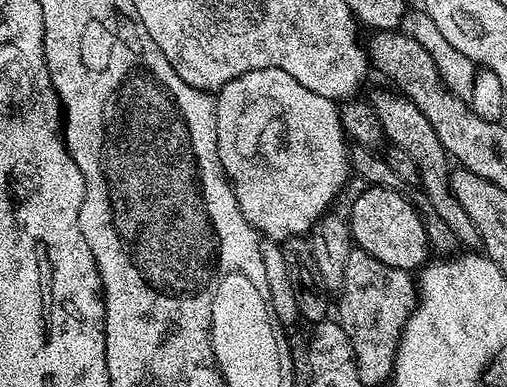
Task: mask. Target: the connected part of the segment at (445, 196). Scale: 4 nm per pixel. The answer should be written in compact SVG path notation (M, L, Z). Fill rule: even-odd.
M390 90L375 91L369 95L371 110L374 111L377 121L381 125L386 142L390 146L398 147L402 154L411 158L413 165L417 165L418 186L428 195L430 202L437 209L438 216L449 225L450 232L457 237L459 244L467 249L478 248L480 242L477 225L473 225L469 213L465 213L465 209L461 209L461 201L457 201L457 197L453 193L451 188L453 167L437 133L433 133L433 125L429 125L429 117L425 117L425 113L421 113L421 109L417 109L417 105L412 99L407 98L398 90Z

